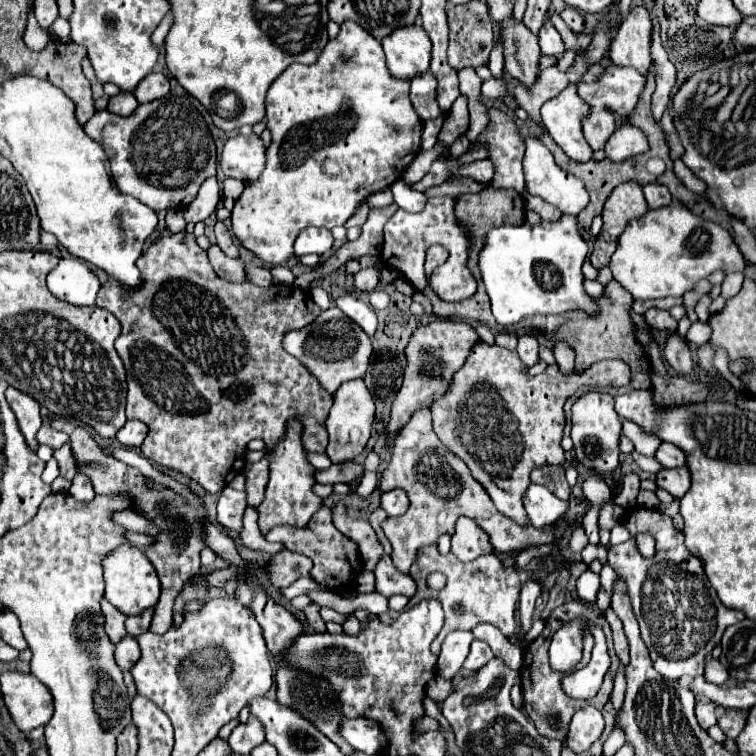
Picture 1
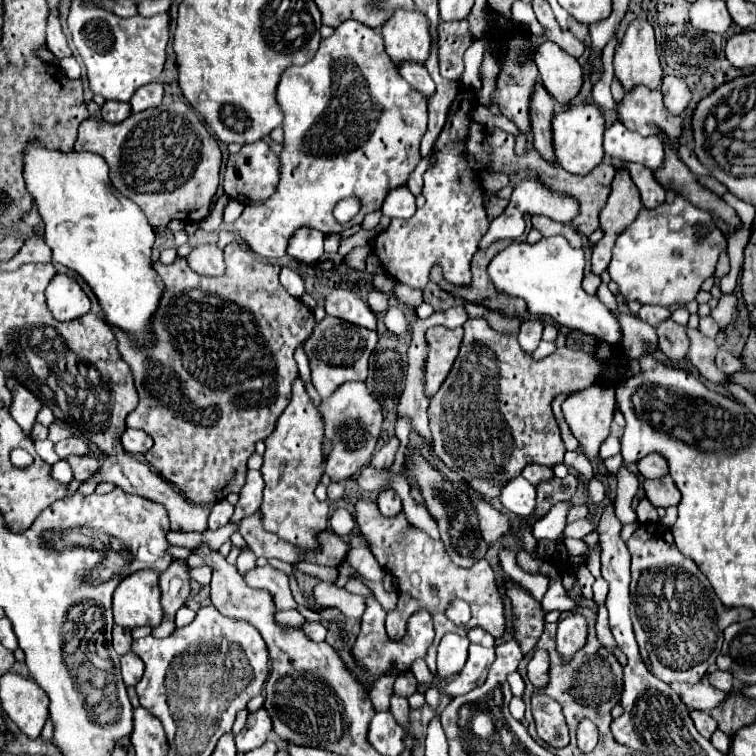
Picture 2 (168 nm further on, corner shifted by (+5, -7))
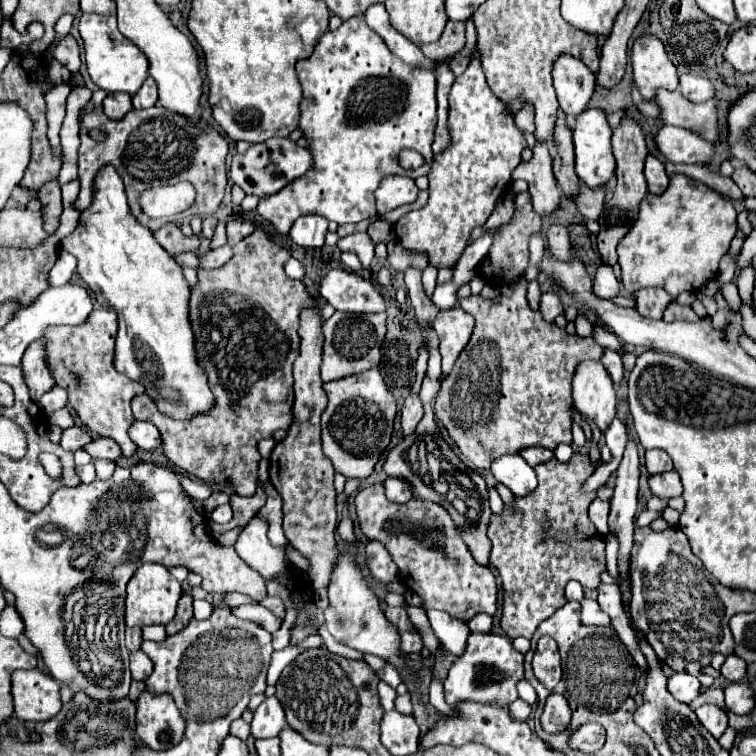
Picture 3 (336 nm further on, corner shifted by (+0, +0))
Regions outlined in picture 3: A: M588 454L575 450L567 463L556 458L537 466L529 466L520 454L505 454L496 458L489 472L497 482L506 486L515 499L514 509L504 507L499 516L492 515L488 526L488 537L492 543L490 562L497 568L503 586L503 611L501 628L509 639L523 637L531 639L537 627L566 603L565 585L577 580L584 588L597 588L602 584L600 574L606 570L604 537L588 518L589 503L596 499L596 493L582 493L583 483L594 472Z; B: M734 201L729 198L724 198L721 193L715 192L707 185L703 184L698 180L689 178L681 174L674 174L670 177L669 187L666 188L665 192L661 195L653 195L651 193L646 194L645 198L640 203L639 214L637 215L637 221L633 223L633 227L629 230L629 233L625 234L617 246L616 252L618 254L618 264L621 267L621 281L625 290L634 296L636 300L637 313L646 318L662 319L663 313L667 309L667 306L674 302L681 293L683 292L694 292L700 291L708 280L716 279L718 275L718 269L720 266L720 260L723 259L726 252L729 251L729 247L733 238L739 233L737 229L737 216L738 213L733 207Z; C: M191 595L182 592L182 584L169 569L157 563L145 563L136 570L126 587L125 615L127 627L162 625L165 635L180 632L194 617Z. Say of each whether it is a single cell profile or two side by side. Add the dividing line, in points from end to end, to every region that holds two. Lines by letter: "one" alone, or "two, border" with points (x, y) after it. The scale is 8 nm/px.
A: two, border (534, 467), (533, 470), (537, 480), (535, 489), (525, 497), (517, 497), (515, 499)
B: two, border (633, 295), (643, 287), (658, 287), (664, 289), (674, 299)
C: two, border (182, 592), (178, 597), (173, 617), (164, 627)

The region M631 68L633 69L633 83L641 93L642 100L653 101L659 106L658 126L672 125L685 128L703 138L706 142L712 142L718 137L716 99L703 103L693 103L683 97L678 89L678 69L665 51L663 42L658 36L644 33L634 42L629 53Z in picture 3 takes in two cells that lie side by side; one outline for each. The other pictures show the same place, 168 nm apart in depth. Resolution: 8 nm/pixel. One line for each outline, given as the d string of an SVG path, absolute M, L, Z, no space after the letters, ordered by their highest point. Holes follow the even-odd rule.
M644 33L634 42L629 53L633 83L642 100L651 101L658 88L678 89L678 69L665 51L658 36Z
M658 88L652 101L659 106L658 126L672 125L685 128L712 142L718 137L716 99L693 103L683 97L680 89Z

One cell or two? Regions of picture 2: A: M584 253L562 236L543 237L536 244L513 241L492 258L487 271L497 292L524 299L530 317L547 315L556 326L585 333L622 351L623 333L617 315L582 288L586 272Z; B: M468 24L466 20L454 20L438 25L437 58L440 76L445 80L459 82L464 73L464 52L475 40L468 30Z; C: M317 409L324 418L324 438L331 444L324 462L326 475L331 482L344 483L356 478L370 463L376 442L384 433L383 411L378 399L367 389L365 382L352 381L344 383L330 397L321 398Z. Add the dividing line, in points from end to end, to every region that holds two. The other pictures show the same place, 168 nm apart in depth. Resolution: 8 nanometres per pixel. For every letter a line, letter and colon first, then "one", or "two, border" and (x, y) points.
A: one
B: one
C: one

